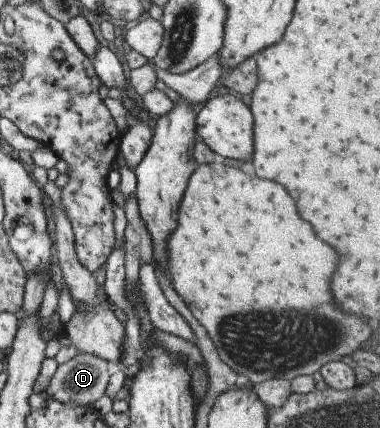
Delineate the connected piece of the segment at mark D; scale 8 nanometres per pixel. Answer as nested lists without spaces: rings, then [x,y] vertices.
[[[77,353],[71,360],[59,364],[49,378],[48,389],[44,397],[61,402],[64,405],[85,407],[95,400],[104,397],[103,391],[107,387],[107,362],[91,354]]]

